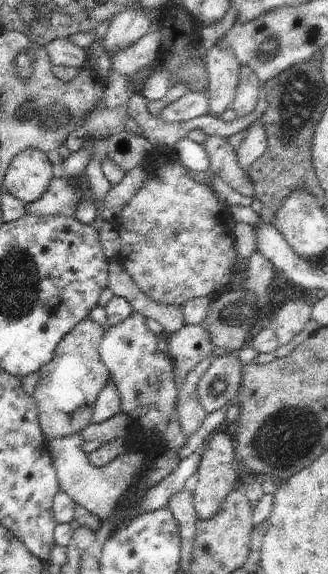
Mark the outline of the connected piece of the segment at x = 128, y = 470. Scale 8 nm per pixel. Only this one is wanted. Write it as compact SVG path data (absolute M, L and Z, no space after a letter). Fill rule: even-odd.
M74 433L64 439L55 439L48 443L48 452L57 471L60 490L67 493L75 503L97 515L101 522L115 513L116 501L124 495L134 481L138 481L146 470L146 459L143 453L122 454L113 459L108 465L92 467L88 456L81 449L81 435Z

